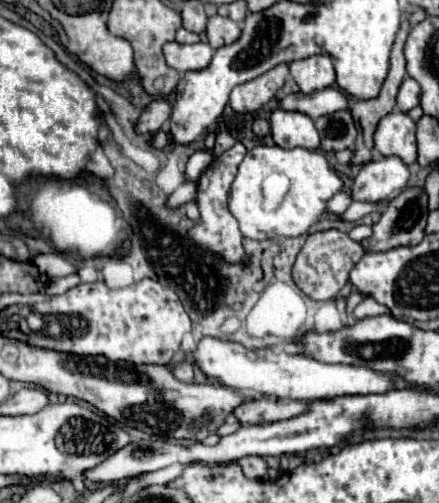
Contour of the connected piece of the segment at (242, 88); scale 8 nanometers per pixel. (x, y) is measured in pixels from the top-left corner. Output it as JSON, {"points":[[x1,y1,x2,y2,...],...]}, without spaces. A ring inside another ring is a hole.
{"points":[[280,64,280,66,272,68,270,72,236,86,230,94,230,106,236,112,256,112,256,110,260,110,284,86,286,76,288,76,288,64]]}

